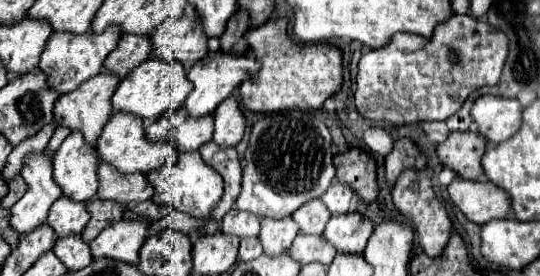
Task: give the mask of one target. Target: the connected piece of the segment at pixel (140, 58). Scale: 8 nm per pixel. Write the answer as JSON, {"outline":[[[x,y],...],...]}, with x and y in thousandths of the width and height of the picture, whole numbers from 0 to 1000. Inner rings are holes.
{"outline":[[[224,134],[220,163],[198,199],[191,250],[231,279],[246,243],[276,214],[280,134]]]}

